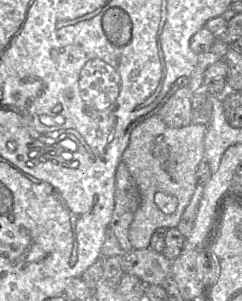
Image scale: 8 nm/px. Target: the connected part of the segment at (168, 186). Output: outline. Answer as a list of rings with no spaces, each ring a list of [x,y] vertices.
[[[157,113],[132,130],[121,161],[140,192],[140,205],[129,228],[133,249],[150,248],[152,235],[158,228],[177,228],[197,187],[197,170],[204,160],[206,131],[207,125],[195,123],[171,128]]]

